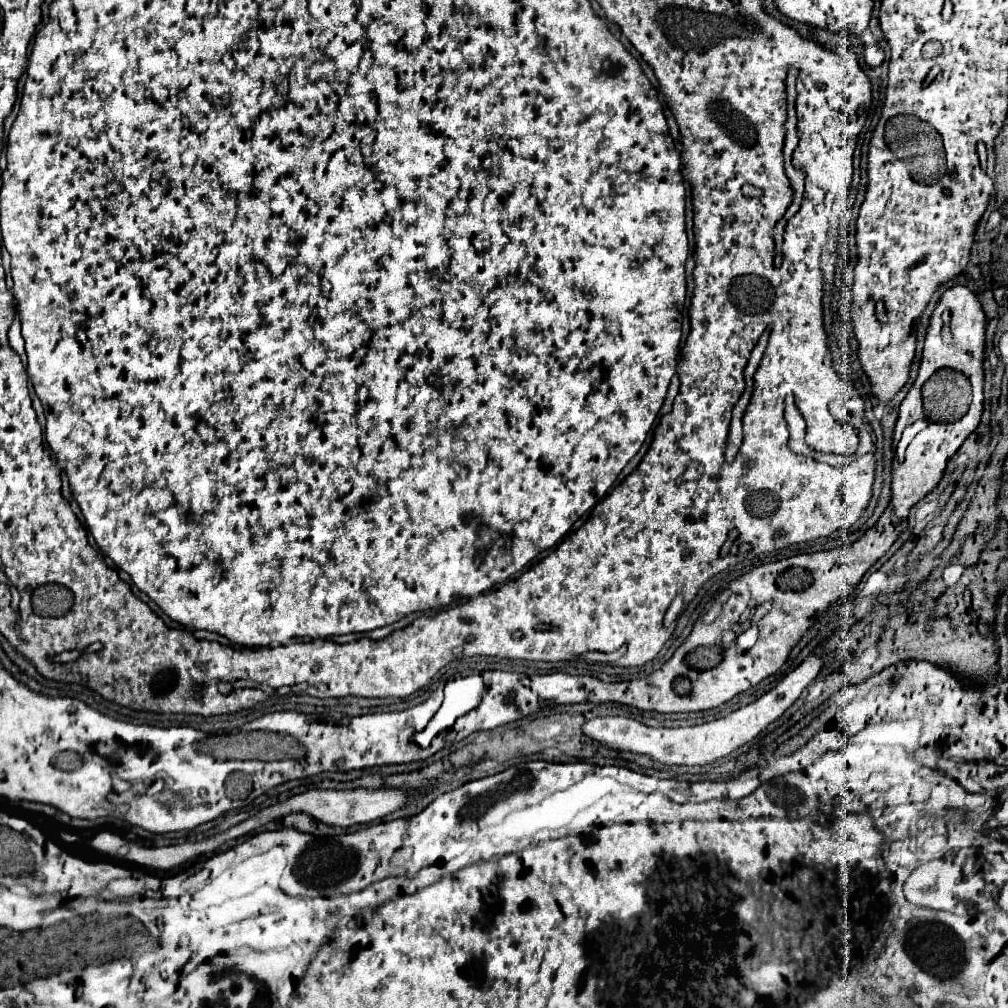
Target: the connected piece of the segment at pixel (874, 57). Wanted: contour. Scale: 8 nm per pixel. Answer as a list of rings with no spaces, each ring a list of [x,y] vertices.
[[[865,47],[865,59],[869,67],[879,67],[885,59],[885,53],[881,47]]]

